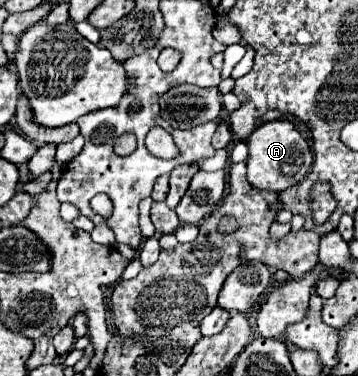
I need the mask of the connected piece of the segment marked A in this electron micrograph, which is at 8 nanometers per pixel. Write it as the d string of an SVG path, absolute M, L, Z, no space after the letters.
M273 120L257 126L253 134L247 138L249 158L247 158L247 180L255 188L265 188L273 192L283 192L295 184L299 184L313 164L313 154L309 150L307 140L289 120Z

